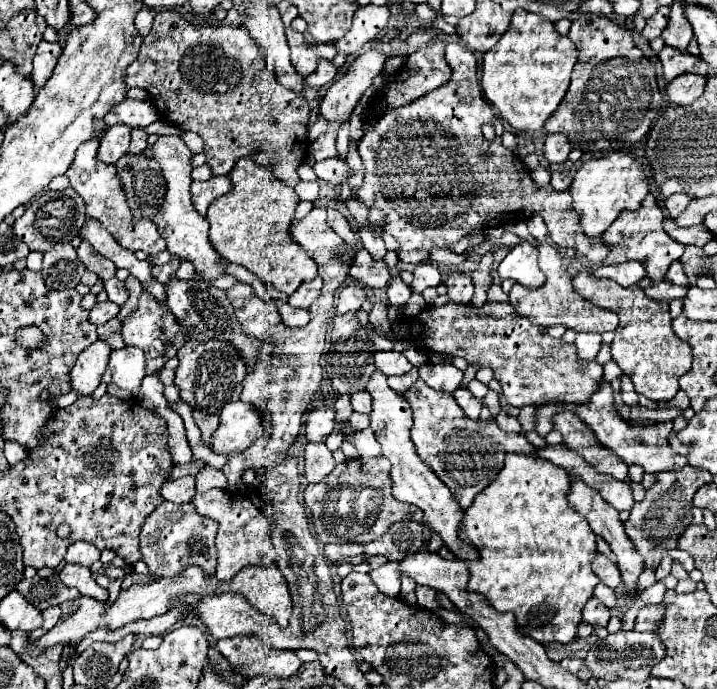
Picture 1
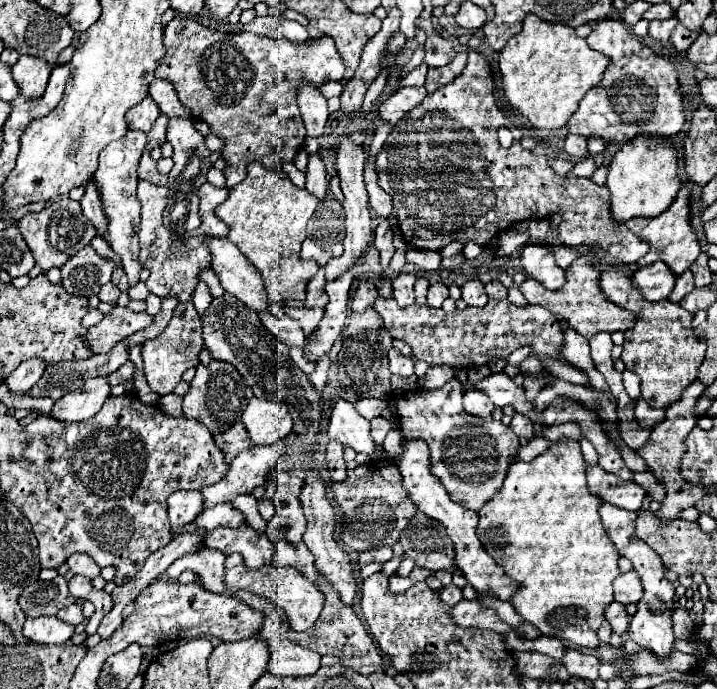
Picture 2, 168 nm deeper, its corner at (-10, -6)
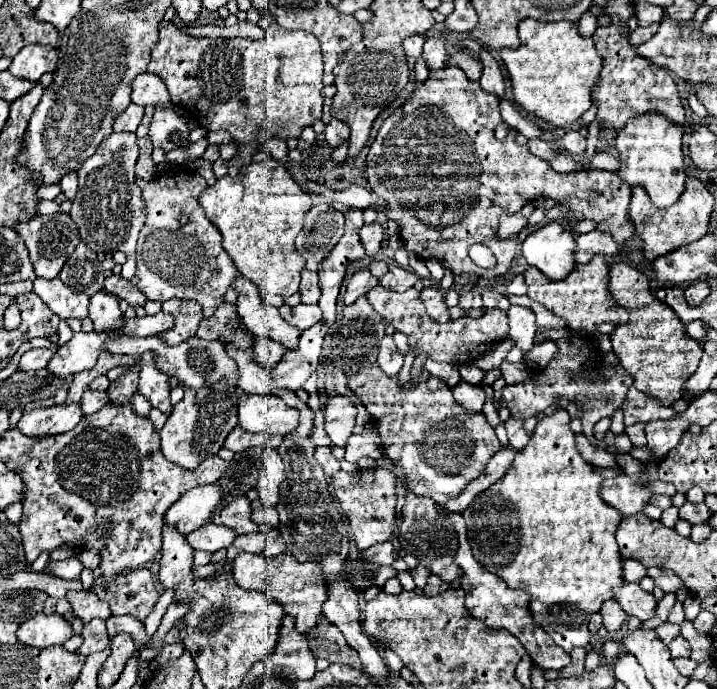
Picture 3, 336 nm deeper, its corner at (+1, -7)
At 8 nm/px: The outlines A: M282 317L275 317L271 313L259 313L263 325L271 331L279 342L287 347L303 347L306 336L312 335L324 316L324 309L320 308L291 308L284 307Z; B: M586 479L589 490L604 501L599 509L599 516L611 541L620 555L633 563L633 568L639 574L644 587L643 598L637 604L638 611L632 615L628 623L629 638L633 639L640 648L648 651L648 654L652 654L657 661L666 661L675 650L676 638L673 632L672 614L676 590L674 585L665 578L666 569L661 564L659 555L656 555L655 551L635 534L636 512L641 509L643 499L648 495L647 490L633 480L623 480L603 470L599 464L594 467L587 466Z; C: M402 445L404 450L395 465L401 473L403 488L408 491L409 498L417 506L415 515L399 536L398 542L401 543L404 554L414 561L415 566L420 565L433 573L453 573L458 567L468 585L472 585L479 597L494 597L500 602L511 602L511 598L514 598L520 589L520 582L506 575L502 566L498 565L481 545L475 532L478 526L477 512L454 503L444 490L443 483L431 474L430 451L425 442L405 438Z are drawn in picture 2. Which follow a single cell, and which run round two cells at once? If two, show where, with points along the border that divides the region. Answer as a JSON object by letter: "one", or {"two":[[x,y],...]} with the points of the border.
{"A":{"two":[[284,314],[286,313],[294,319],[306,335]]},"B":{"two":[[604,502],[610,502],[620,508],[635,512]]},"C":{"two":[[417,510],[422,510],[442,526],[452,540],[455,554],[454,563],[457,566]]}}

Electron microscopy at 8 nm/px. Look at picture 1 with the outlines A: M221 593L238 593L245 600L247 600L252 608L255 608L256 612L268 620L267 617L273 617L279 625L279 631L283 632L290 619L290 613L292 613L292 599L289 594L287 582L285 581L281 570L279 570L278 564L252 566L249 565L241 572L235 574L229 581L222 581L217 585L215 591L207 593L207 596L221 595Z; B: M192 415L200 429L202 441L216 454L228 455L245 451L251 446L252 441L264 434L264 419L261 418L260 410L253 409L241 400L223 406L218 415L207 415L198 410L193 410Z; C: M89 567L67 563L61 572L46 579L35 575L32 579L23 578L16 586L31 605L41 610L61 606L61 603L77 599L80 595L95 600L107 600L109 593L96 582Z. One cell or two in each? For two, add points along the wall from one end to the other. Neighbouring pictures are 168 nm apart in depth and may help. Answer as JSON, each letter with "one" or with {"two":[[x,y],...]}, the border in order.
{"A":"one","B":{"two":[[218,415],[218,424],[209,435],[207,444]]},"C":{"two":[[58,575],[63,584],[75,587],[80,594]]}}

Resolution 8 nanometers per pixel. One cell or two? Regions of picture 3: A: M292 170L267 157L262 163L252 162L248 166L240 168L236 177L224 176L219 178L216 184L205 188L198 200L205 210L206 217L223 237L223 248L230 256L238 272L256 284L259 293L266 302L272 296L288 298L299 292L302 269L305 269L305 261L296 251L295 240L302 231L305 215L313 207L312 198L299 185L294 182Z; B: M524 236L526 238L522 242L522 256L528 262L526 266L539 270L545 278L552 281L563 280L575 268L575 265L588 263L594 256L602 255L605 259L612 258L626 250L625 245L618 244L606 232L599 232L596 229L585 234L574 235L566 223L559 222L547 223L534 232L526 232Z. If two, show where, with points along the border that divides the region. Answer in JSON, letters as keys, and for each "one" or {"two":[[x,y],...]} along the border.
{"A":"one","B":{"two":[[575,235],[572,251],[572,258],[575,264]]}}

